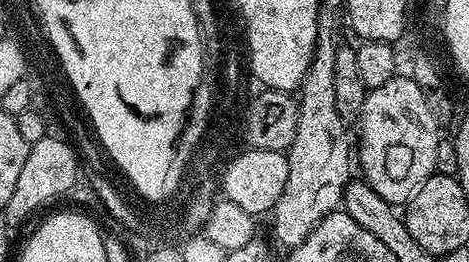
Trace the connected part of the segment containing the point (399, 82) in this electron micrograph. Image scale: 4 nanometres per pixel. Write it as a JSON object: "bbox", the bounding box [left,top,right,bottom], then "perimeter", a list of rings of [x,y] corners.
{"bbox":[359,76,443,208],"perimeter":[[[394,76],[391,80],[387,80],[387,84],[379,84],[379,88],[368,91],[359,115],[361,170],[365,173],[362,174],[364,181],[394,208],[401,208],[409,203],[415,192],[419,192],[421,185],[435,173],[435,152],[439,152],[439,144],[443,141],[442,127],[427,108],[426,101],[419,92],[419,86],[413,77],[401,77]]]}

